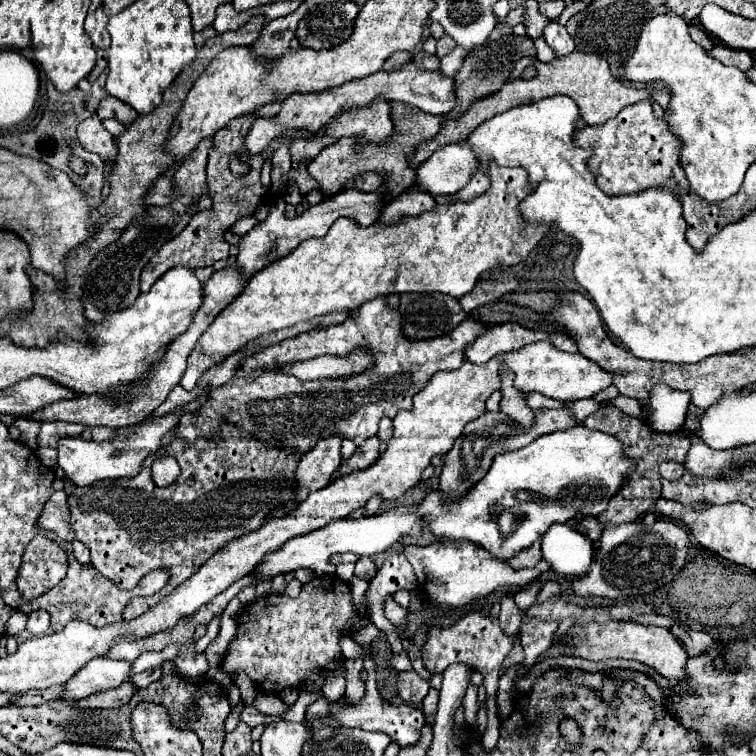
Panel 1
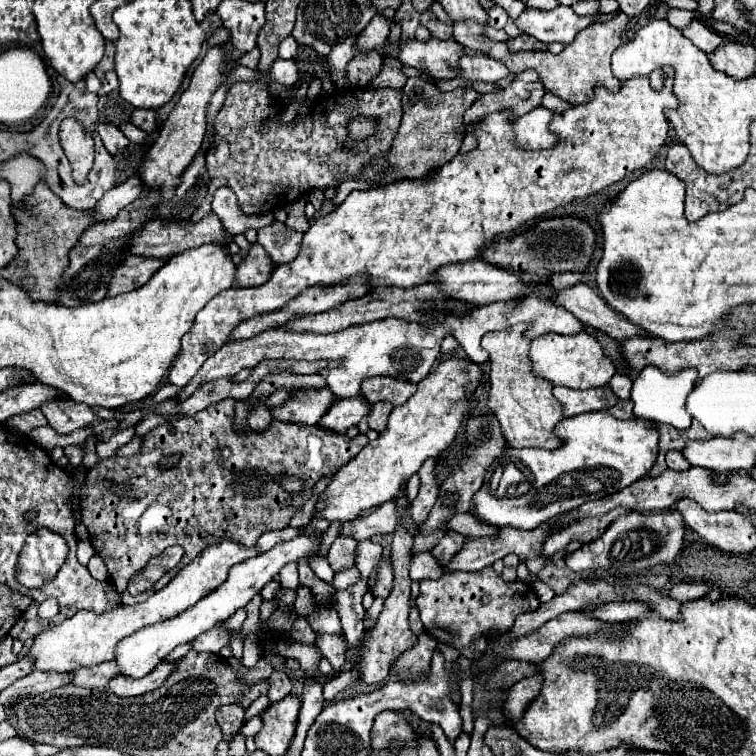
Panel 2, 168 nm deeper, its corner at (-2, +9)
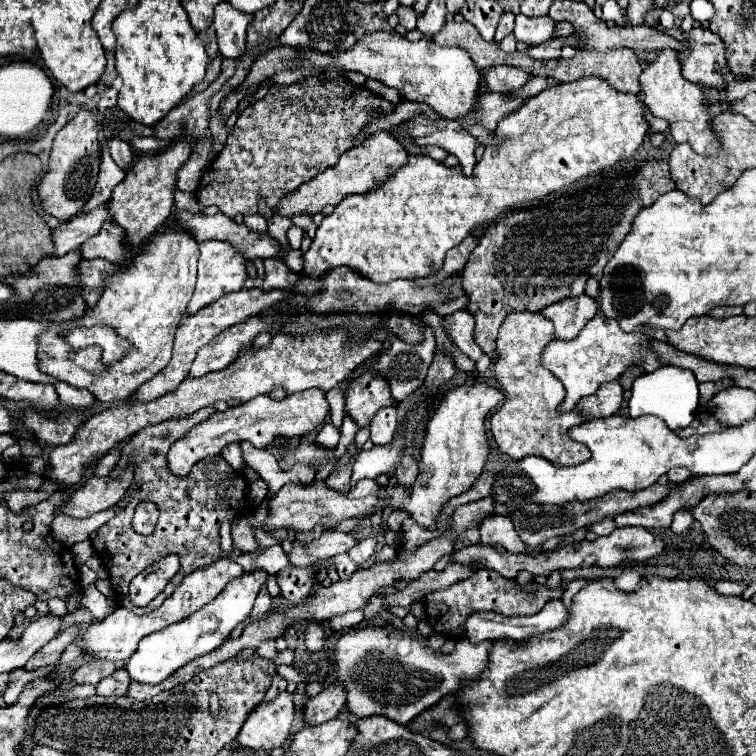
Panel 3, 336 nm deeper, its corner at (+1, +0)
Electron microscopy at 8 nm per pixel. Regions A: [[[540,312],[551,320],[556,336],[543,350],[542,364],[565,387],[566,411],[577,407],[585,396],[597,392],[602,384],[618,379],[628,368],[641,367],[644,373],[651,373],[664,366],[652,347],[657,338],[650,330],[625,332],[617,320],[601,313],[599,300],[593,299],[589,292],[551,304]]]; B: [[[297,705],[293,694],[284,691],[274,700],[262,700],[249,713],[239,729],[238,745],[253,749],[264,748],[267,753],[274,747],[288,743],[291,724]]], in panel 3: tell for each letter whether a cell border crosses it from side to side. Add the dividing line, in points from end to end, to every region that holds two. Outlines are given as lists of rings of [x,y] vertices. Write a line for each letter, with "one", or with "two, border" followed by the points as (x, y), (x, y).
A: two, border (600, 312), (571, 339), (556, 339)
B: one

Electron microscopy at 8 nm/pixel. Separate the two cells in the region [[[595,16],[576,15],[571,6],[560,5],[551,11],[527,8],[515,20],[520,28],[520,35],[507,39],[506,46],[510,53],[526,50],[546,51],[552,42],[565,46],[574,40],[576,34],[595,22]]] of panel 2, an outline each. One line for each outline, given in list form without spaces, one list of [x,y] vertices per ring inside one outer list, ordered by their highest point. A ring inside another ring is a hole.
[[[561,4],[551,11],[527,8],[515,22],[521,32],[532,35],[538,41],[546,44],[557,42],[566,46],[595,20],[595,16],[587,18],[576,15],[571,6]]]
[[[521,32],[515,39],[507,39],[506,46],[510,53],[519,53],[526,50],[530,51],[546,51],[548,44],[538,41],[532,35]]]

